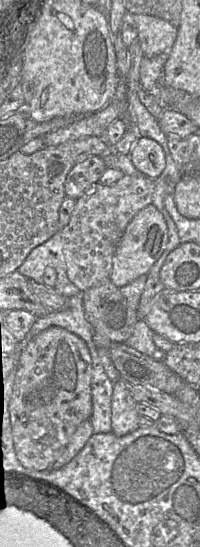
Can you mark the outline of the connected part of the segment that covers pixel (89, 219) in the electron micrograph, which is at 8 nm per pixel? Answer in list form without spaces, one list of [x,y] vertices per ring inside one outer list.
[[[124,175],[115,184],[93,184],[76,200],[69,223],[61,229],[63,255],[69,280],[81,291],[110,279],[113,256],[128,224],[143,208],[152,204],[155,179]]]

